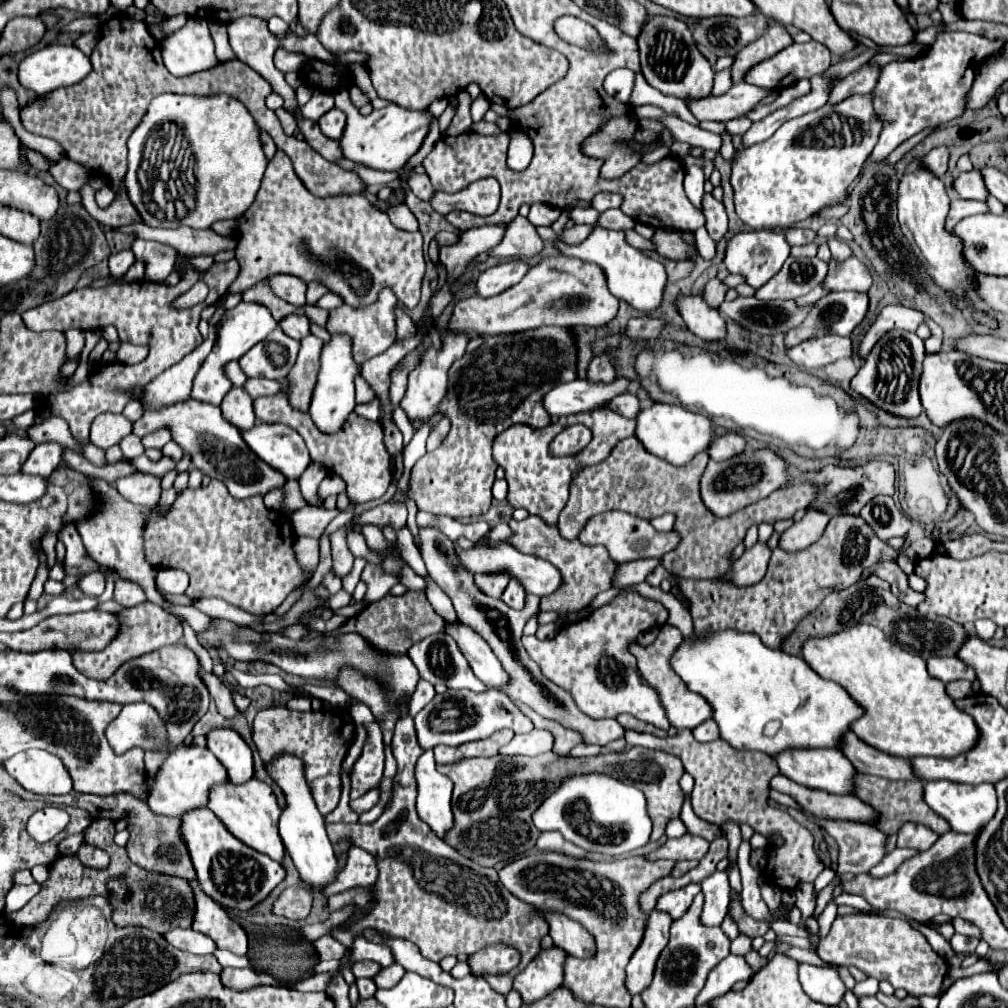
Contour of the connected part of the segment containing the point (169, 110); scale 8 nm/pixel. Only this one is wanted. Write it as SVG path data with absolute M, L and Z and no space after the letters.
M160 94L150 102L146 116L134 128L128 138L128 172L126 172L126 190L130 202L142 216L142 222L148 224L164 224L154 214L146 214L143 202L143 191L136 178L136 172L142 160L144 142L150 132L164 122L176 122L184 128L184 134L190 142L190 148L196 156L196 208L188 212L184 218L168 222L174 226L190 226L190 228L210 228L216 220L232 220L240 216L254 202L254 196L260 188L264 170L268 166L268 158L260 146L258 126L252 122L248 110L244 110L242 102L230 98L228 94L212 94L212 96L196 96L196 94Z

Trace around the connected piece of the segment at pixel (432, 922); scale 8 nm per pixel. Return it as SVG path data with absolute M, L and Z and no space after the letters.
M410 716L400 718L394 730L394 738L392 738L392 754L396 758L398 770L396 776L392 778L394 788L392 788L392 802L388 802L388 806L384 808L384 814L372 822L372 824L328 824L328 836L332 842L336 842L338 838L350 838L350 842L354 846L360 846L364 850L368 850L370 854L376 856L378 860L378 868L380 868L380 876L376 882L376 906L370 910L368 916L364 916L360 922L356 922L350 930L340 930L334 928L332 934L344 944L344 946L352 946L352 934L360 934L360 930L364 930L364 926L368 928L376 928L382 930L390 936L398 936L398 938L406 938L410 942L414 942L420 952L424 954L424 958L440 962L444 956L456 956L456 954L466 954L472 956L478 950L492 946L492 944L506 944L516 948L521 954L519 966L504 975L484 975L483 978L490 986L506 996L513 989L513 980L516 974L524 969L524 966L532 960L532 956L536 956L536 950L540 950L540 938L544 934L548 934L548 920L542 912L538 912L534 906L518 900L516 896L512 896L502 882L498 880L498 872L494 868L484 868L460 854L456 854L456 850L452 850L448 844L444 844L432 830L430 826L426 826L426 822L422 822L416 814L416 782L412 778L414 774L414 764L416 758L422 754L424 750L418 744L416 738L416 730L414 730L414 720Z

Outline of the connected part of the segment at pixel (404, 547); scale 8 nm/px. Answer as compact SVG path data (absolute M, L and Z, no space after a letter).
M408 524L398 530L398 540L396 540L396 542L398 542L398 550L400 550L402 558L406 560L406 564L408 564L414 572L418 572L418 574L422 574L422 576L428 578L426 566L424 566L424 562L422 562L422 558L420 558L418 546L416 546L416 542L414 542L414 536L412 536Z

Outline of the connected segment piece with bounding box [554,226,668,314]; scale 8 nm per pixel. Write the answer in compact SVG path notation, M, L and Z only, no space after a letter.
M596 226L596 228L592 230L592 234L590 234L584 242L580 242L580 244L576 244L576 246L570 246L570 244L562 242L560 238L554 240L554 246L556 246L562 254L566 254L566 256L574 256L574 258L580 258L580 260L584 260L584 262L598 264L598 266L602 268L604 276L606 276L608 290L610 290L616 298L628 302L632 308L636 308L636 310L648 314L648 312L656 310L656 308L662 304L664 286L666 286L666 282L668 282L668 276L666 276L664 266L662 266L658 260L646 256L644 252L640 252L640 250L628 246L628 244L624 242L624 232L606 230L606 228L598 228L598 226Z

